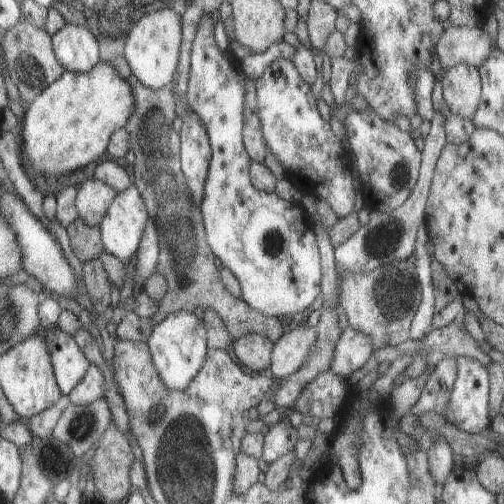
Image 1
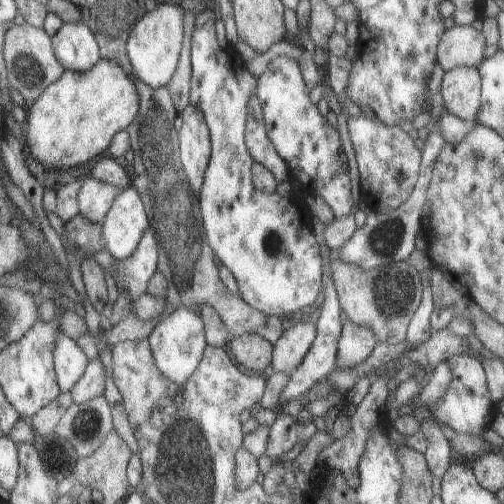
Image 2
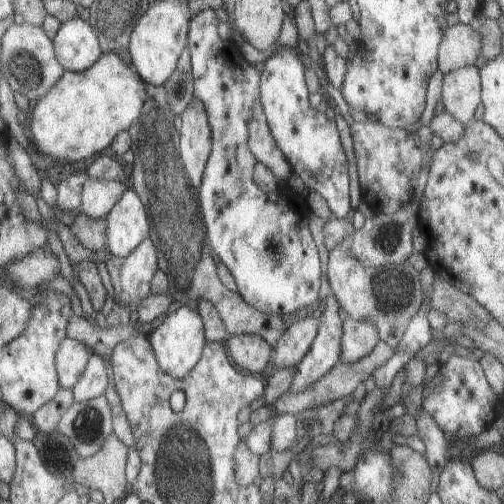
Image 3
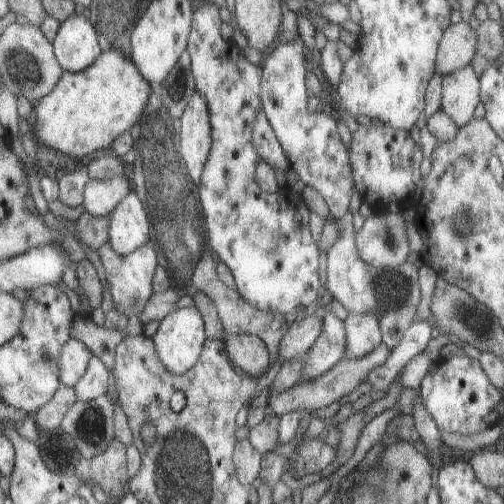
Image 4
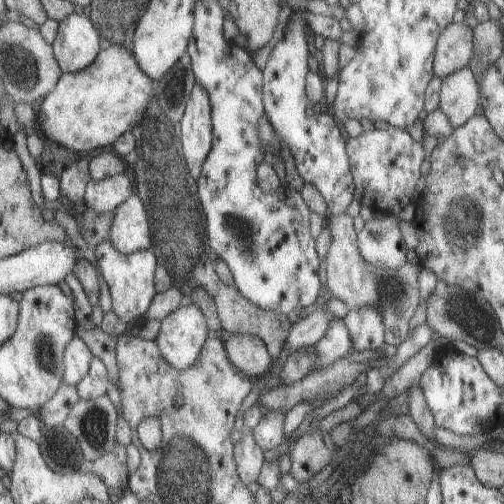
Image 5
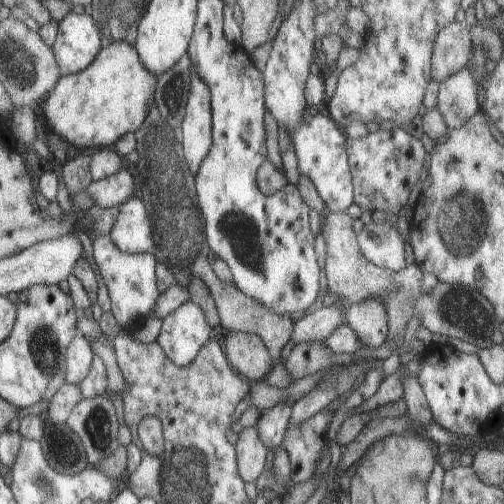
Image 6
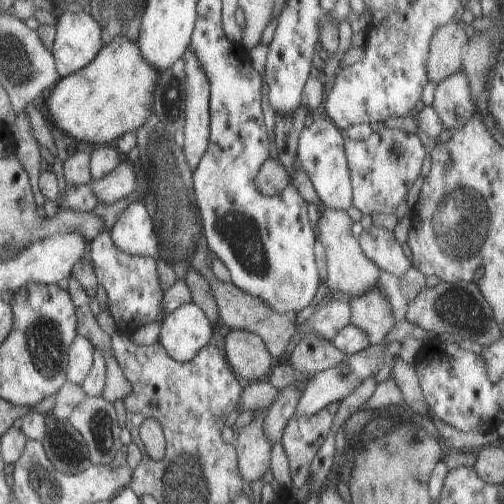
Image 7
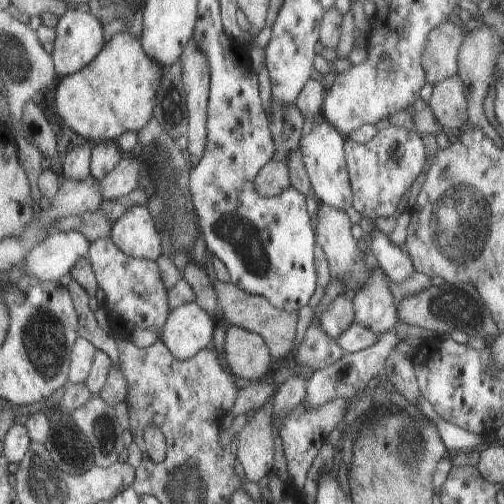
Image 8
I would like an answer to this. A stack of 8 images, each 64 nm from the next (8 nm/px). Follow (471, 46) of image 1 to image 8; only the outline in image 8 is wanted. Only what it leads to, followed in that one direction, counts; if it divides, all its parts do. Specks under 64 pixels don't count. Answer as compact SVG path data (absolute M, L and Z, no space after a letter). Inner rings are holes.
M447 20L427 34L427 46L421 66L425 72L425 82L431 86L457 76L459 48L467 34L459 26L455 26L455 22L457 20Z

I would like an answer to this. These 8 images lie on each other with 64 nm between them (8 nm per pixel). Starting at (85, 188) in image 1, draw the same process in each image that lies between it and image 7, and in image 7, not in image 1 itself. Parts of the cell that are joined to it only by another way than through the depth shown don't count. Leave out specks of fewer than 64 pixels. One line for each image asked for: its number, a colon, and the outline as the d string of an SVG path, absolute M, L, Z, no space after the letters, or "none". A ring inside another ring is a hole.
2: M91 176L79 194L83 216L87 216L87 220L91 222L105 222L111 208L115 208L115 200L119 200L123 192L125 188Z
3: M91 178L83 190L85 204L83 204L81 212L85 212L87 216L91 216L95 220L109 218L111 212L115 210L115 206L123 200L123 196L127 192L129 192L127 182L121 182L121 180L109 182L109 180Z
4: M117 176L115 180L91 180L85 190L85 210L103 218L111 216L127 196L133 194L131 182L125 176Z
5: M117 174L107 180L93 180L87 190L85 204L97 212L117 212L125 200L133 196L133 180L129 174Z
6: M123 168L117 174L93 182L89 186L89 194L91 198L103 206L103 208L119 208L125 206L129 200L133 200L135 192L135 176L131 174L131 170Z
7: M123 160L123 164L105 176L103 180L93 182L93 190L101 198L101 202L115 204L123 198L129 198L137 190L137 172L135 166L129 160Z

